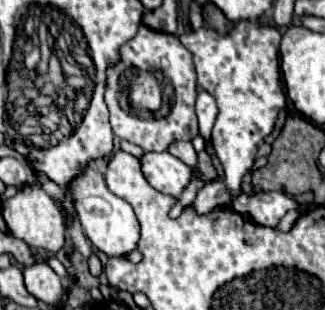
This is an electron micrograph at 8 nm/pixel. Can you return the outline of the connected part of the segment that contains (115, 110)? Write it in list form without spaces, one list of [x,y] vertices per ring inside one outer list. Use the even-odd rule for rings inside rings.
[[[141,26],[135,38],[131,38],[127,44],[121,46],[121,62],[113,66],[107,74],[107,92],[105,92],[105,102],[109,106],[111,114],[111,126],[113,134],[119,136],[121,140],[129,140],[137,146],[141,146],[147,152],[165,152],[171,142],[175,140],[193,140],[199,130],[197,130],[197,116],[195,116],[195,100],[197,100],[197,84],[195,84],[195,66],[191,60],[189,50],[179,42],[177,36],[173,34],[163,34],[155,32],[147,26]],[[123,70],[155,70],[161,72],[161,78],[169,80],[173,86],[173,94],[169,104],[159,104],[159,118],[135,118],[135,114],[127,114],[123,106],[119,106],[119,74]]]

